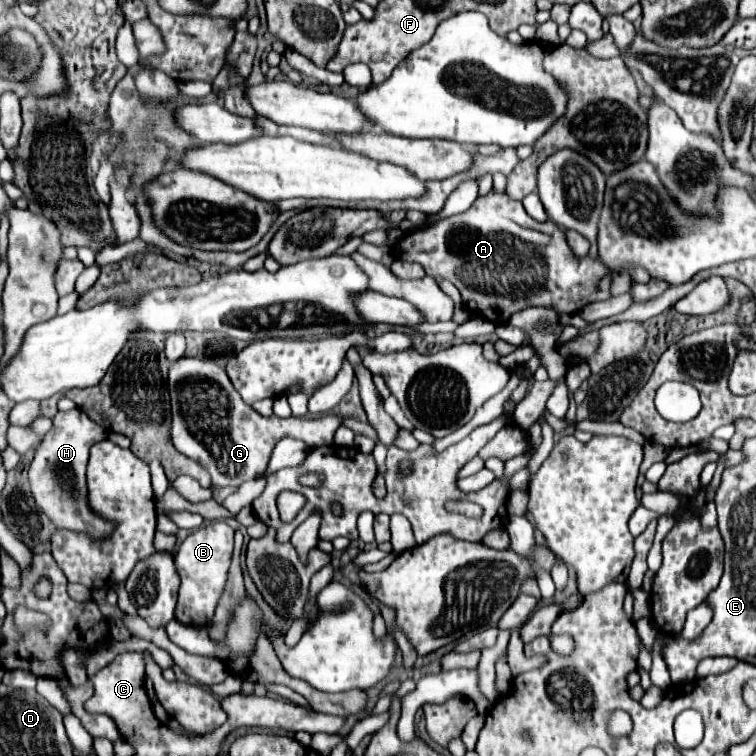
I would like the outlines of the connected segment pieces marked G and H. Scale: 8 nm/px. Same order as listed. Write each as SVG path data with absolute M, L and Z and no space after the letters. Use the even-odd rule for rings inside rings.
M181 357L179 361L175 361L171 365L169 393L171 393L171 431L169 433L171 433L171 441L173 441L175 449L179 449L183 455L187 455L189 459L203 465L209 471L213 483L221 485L221 487L239 487L241 483L245 483L249 479L261 477L269 463L271 449L275 447L275 443L281 437L301 439L309 447L321 447L321 445L333 443L333 435L341 425L341 417L337 417L337 415L323 415L319 419L303 419L303 417L279 419L277 415L263 417L251 405L243 403L243 399L231 385L223 367L219 367L217 363L195 359L195 357Z
M71 409L67 413L59 411L53 417L53 427L43 437L41 445L35 451L35 459L29 467L29 483L39 511L43 511L51 519L55 529L85 533L93 541L107 539L107 535L111 535L111 531L115 529L115 523L95 515L87 503L85 467L89 461L89 449L93 443L103 441L105 437L107 431L79 409Z

